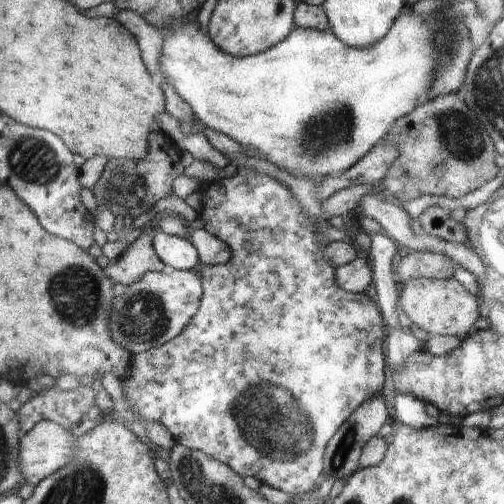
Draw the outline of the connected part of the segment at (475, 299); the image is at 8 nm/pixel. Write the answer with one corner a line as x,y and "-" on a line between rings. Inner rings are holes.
454,277
448,279
416,278
399,285
399,311
404,312
413,326
432,335
466,337
481,318
480,296
472,295

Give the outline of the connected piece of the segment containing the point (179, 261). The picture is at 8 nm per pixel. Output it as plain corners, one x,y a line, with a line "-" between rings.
156,232
152,239
153,248
164,265
177,270
190,271
198,264
199,255
189,238

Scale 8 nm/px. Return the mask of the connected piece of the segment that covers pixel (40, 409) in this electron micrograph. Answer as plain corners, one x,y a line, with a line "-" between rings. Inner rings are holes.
79,384
70,390
62,391
54,386
50,389
42,390
38,396
30,398
17,411
20,420
20,430
26,435
38,422
47,419
56,422
58,425
65,426
68,430
72,430
74,426
80,425
87,417
90,408
95,405
95,392
90,386

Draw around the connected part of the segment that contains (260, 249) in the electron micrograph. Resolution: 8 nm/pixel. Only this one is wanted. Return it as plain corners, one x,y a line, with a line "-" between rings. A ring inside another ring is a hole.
247,165
240,166
237,173
231,178
208,183
208,188
206,190
203,188
201,193
204,195
204,199
198,216
204,221
204,229
213,236
219,237
230,248
232,259
226,264
208,265
202,270
203,296
196,315
190,320
184,331
173,340
140,355
132,355
131,374
126,379
122,379
121,384
128,401
133,404
141,417
148,421
160,422
178,445
188,450
202,452
213,460
228,465
242,478
251,476
254,480
259,480
261,484
265,483
295,497
309,490
315,490
320,484
324,470
324,450
330,438
350,417
350,414
353,414
373,397
383,396
386,367
388,366
383,347
386,327
379,314
377,304
372,302
366,294
345,292
336,285
336,267
332,267
325,260
323,251
326,244
314,234
318,220
306,213
300,204
293,200
293,195
283,185
-
276,384
278,384
278,390
282,388
282,392
286,392
282,398
282,404
296,404
296,408
294,408
296,420
286,420
286,417
290,417
290,409
283,405
278,407
276,404
-
254,388
262,388
262,404
254,404
254,400
250,400
250,392
254,392

